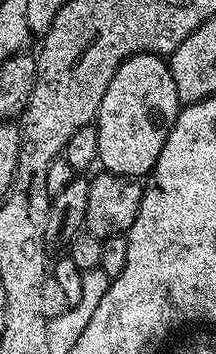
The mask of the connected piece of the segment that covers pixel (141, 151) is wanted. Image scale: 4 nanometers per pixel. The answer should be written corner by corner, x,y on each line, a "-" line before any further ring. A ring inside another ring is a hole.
138,53
125,59
109,79
99,116
93,122
97,127
98,164
122,177
146,178
155,168
180,108
170,64
160,54

